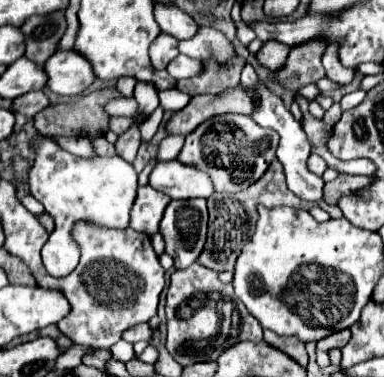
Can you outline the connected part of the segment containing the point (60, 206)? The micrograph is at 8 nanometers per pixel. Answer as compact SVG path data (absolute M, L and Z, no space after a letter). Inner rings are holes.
M29 137L35 151L33 167L29 171L31 195L41 201L55 221L55 231L49 235L41 249L43 265L53 277L69 275L79 263L79 245L73 241L71 231L77 221L99 227L129 227L129 211L137 195L137 171L121 157L95 157L81 159L59 147L51 137Z

